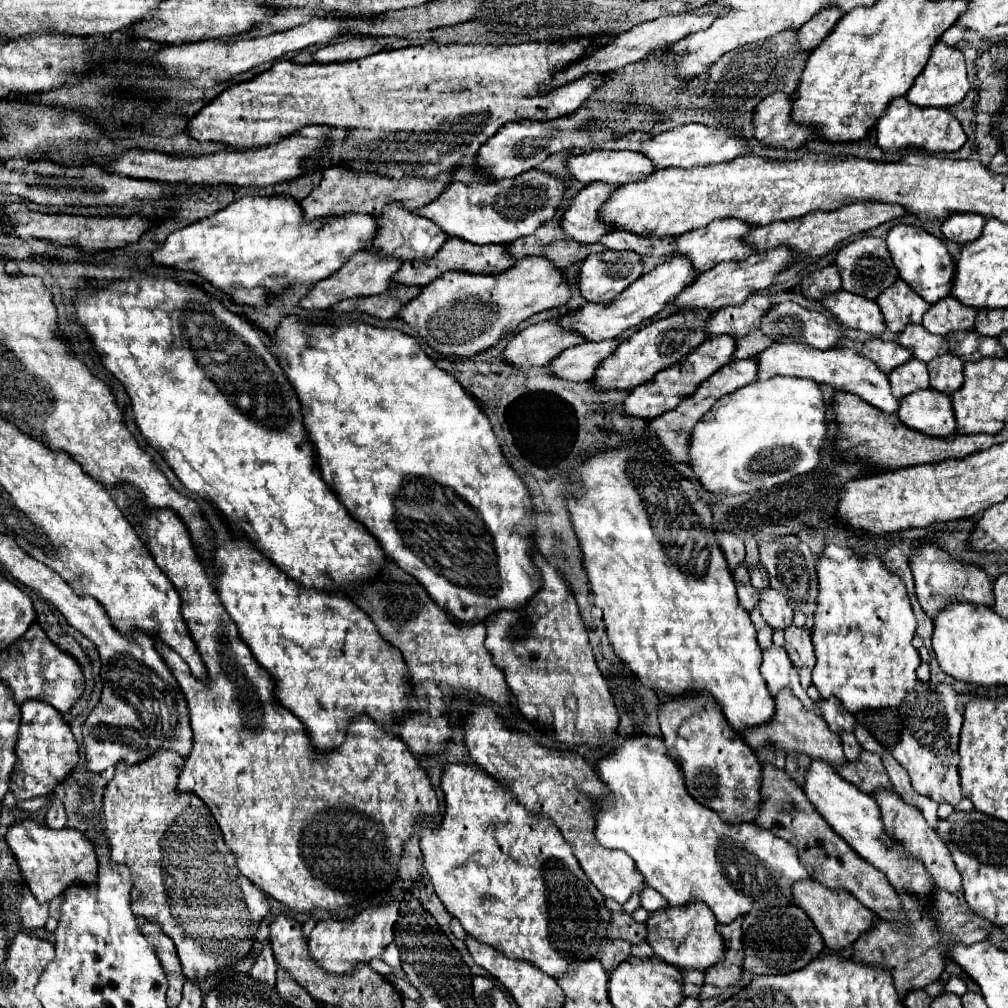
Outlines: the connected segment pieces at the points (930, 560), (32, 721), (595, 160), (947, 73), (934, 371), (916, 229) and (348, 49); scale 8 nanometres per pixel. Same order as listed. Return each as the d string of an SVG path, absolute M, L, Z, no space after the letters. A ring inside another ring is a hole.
M922 542L910 550L908 562L910 562L912 576L914 576L918 602L930 618L934 618L940 612L940 608L944 608L948 602L954 602L954 600L968 600L974 604L984 604L984 606L994 604L990 576L976 564L964 564L960 560L950 558L946 548L934 546L930 542Z
M26 700L22 706L22 724L16 742L16 764L10 776L10 790L18 800L50 794L78 764L78 744L70 732L68 722L56 708L40 700Z
M592 150L588 154L570 156L568 172L572 178L584 184L600 180L620 186L628 182L640 182L656 170L652 168L652 162L642 152Z
M938 42L932 48L932 54L930 54L930 60L928 60L926 68L918 74L912 88L908 90L906 98L912 104L920 104L920 106L950 108L950 106L962 102L962 98L968 94L968 90L970 90L970 82L968 82L968 72L966 72L966 62L964 62L962 52L954 46Z
M954 354L938 356L936 360L928 362L930 372L930 388L940 392L956 392L962 386L962 370L964 362Z
M898 224L888 232L886 238L890 256L894 260L894 266L900 272L900 278L908 282L914 292L918 292L928 304L938 302L940 298L948 296L952 292L952 278L954 278L954 260L946 250L946 244L920 226L906 226Z
M350 36L350 38L342 38L330 46L318 48L314 52L314 60L322 62L322 64L330 64L330 62L348 62L348 60L358 60L358 58L366 58L370 54L382 52L384 46L380 46L376 42L376 38L366 36Z

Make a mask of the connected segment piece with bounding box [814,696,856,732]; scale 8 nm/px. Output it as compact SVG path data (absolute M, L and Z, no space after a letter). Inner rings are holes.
M830 696L828 700L818 700L814 702L816 708L820 708L822 712L822 718L826 720L826 724L834 730L834 732L840 732L840 730L854 730L854 716L834 698Z

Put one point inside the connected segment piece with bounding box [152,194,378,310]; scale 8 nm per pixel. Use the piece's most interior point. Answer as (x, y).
(257, 245)

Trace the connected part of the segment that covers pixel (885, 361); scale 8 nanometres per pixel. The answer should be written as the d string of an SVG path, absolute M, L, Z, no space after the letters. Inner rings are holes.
M872 338L866 340L862 350L862 356L870 358L882 372L892 372L894 368L898 368L900 364L908 362L908 358L912 358L912 352L908 352L908 348L904 348L898 342L884 342L880 338Z

